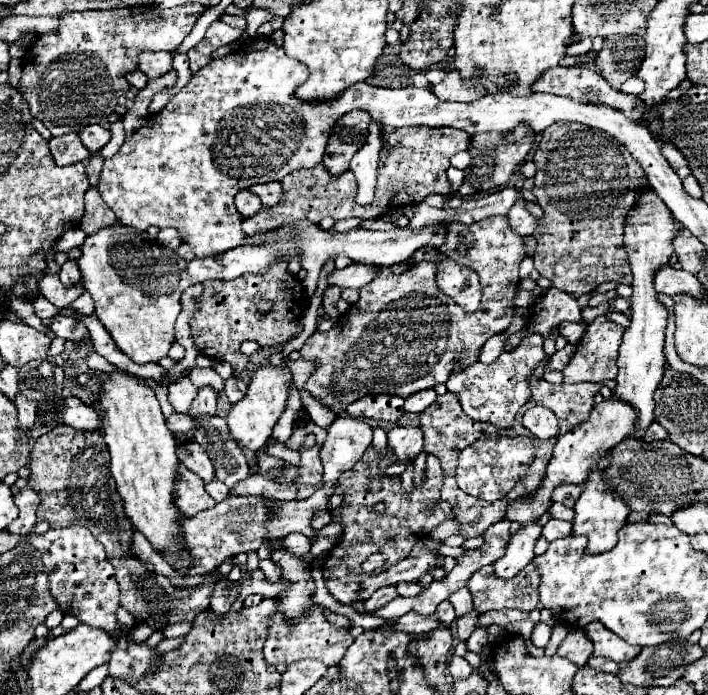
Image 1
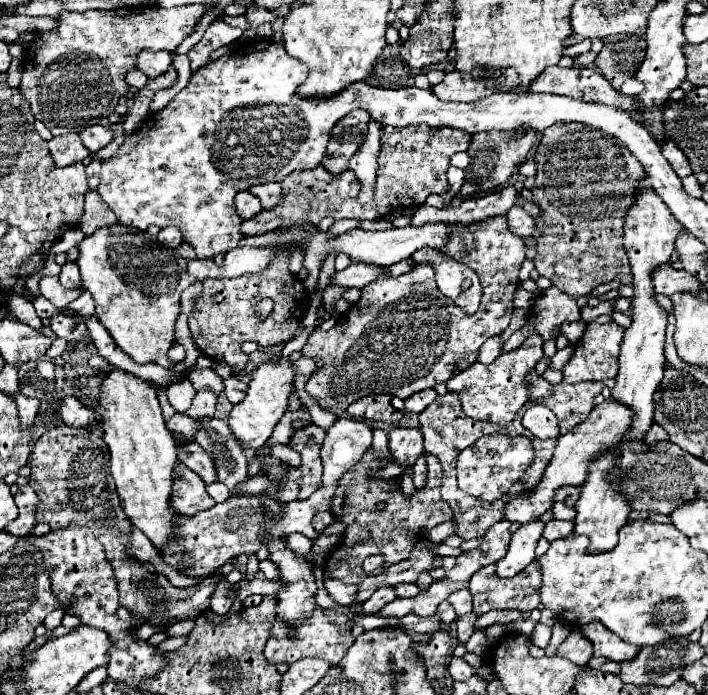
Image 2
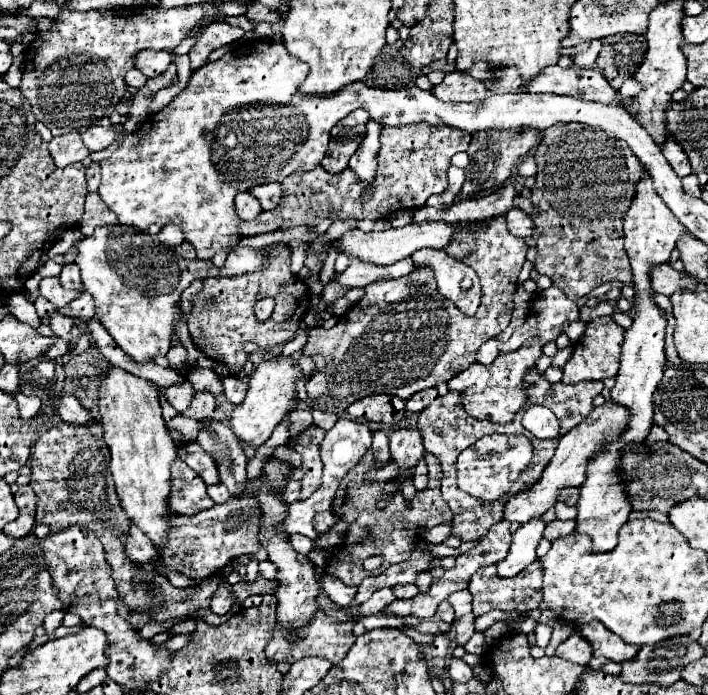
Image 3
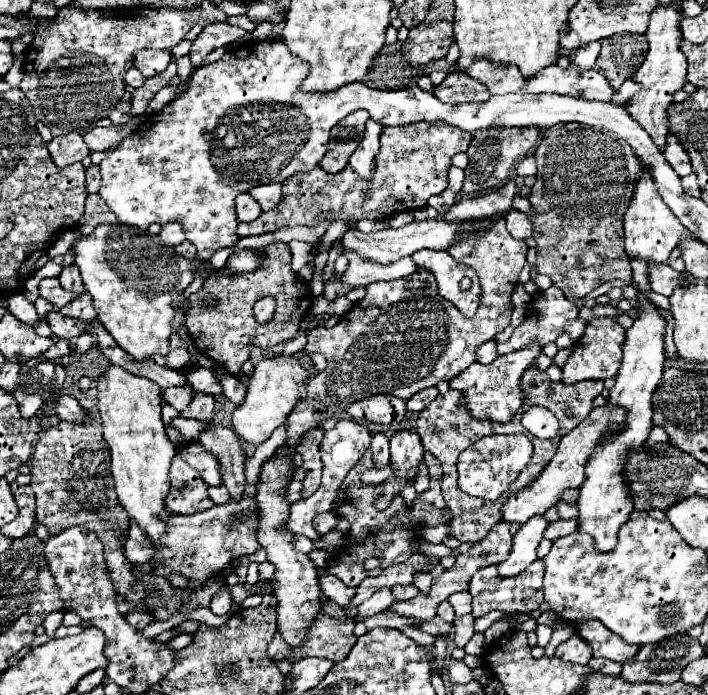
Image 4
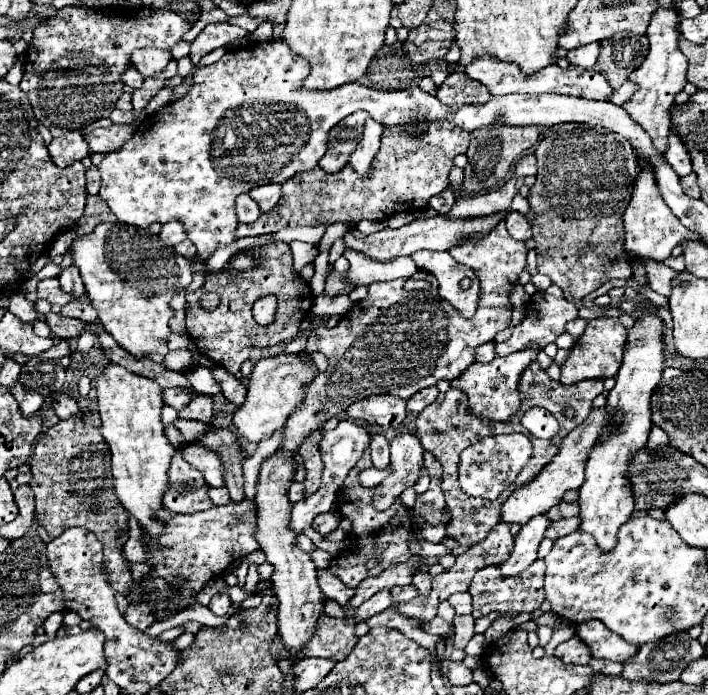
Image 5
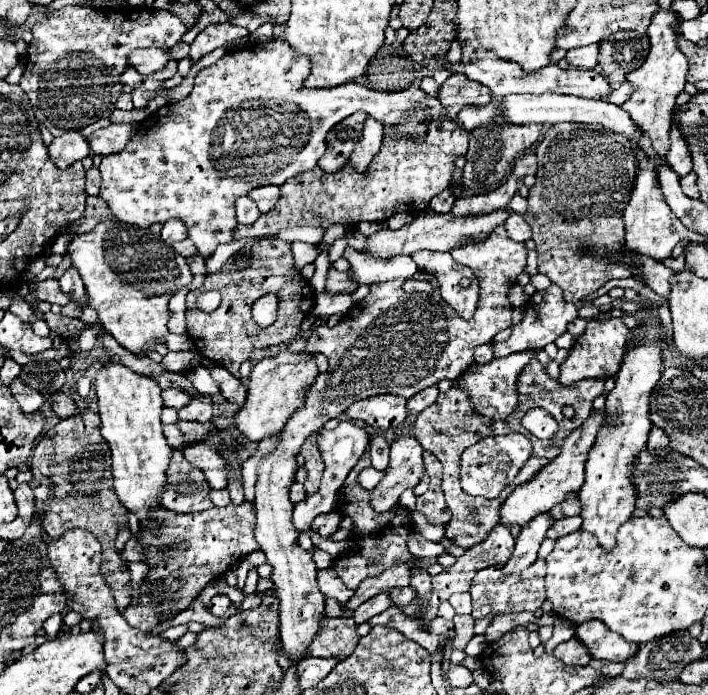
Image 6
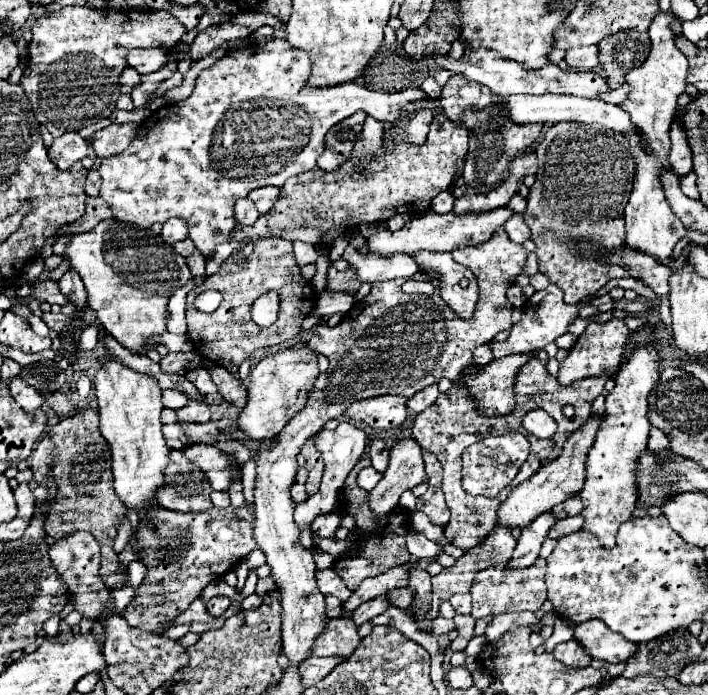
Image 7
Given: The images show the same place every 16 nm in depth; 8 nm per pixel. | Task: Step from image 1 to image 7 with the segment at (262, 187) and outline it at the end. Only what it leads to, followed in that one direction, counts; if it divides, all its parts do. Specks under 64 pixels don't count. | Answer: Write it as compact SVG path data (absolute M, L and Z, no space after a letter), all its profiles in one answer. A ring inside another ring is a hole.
M276 186L256 188L256 190L252 190L248 194L248 198L256 204L256 208L258 208L260 214L266 214L274 206L274 202L278 200L278 196L280 196L280 188L276 188Z

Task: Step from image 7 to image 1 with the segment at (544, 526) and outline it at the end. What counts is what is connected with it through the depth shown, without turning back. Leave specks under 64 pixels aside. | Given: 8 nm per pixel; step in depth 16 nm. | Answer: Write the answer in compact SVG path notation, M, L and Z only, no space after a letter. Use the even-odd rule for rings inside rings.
M530 524L522 526L516 534L512 534L504 556L494 564L494 574L498 578L516 576L534 558L534 544L540 538L540 532L542 532L540 524Z

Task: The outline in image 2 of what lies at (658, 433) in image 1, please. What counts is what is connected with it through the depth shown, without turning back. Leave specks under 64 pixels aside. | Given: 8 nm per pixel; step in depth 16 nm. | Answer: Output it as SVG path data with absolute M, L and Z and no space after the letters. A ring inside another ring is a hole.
M654 422L654 424L650 426L650 430L646 432L644 440L646 440L648 444L652 444L652 442L656 442L656 440L668 440L668 432L666 432L664 428L660 428L660 424Z

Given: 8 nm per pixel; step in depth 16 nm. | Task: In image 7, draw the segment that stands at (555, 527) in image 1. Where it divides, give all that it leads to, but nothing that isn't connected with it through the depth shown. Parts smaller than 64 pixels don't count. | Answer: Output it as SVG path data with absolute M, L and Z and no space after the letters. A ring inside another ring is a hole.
M572 516L572 518L562 518L562 520L558 520L552 528L550 528L550 532L548 532L548 538L560 538L560 536L566 536L566 534L572 534L572 532L576 532L576 530L580 530L582 528L582 516Z

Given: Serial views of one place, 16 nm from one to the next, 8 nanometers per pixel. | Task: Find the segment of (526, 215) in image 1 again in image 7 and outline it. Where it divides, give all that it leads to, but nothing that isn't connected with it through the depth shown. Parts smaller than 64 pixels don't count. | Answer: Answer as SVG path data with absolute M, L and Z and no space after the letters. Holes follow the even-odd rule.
M522 214L510 216L510 220L504 224L504 228L506 228L510 240L514 240L514 242L518 242L518 244L530 240L530 228L528 228L528 224L524 222Z

